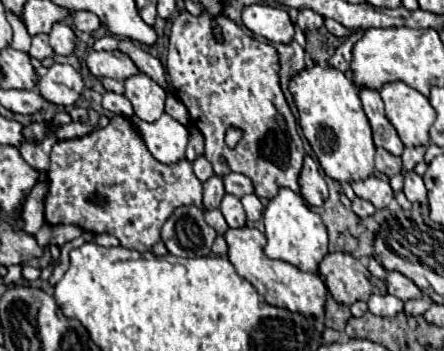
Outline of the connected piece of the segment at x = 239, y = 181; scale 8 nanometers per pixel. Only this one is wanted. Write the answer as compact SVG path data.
M230 172L228 176L224 176L224 188L228 194L234 194L238 198L246 196L246 194L254 194L254 186L252 180L244 174L234 174Z

